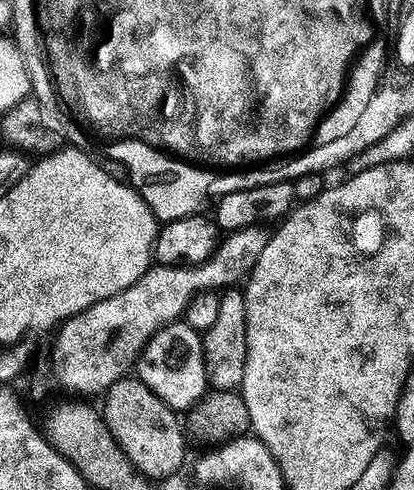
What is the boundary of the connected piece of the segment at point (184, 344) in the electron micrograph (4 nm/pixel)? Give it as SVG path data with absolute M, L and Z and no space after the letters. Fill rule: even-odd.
M185 320L160 327L138 355L136 377L148 384L148 388L152 388L152 392L156 392L156 396L160 396L160 400L164 400L164 404L168 404L174 411L189 411L208 390L202 334L190 327Z

